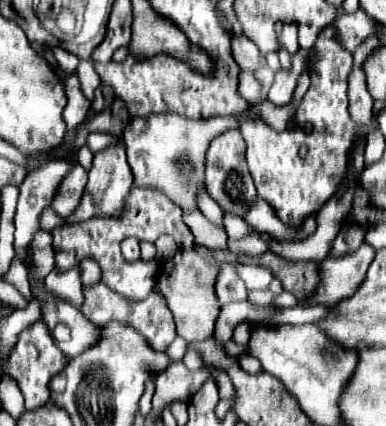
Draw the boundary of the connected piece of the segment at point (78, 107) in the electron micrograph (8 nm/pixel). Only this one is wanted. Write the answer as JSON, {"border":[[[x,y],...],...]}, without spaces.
{"border":[[[57,71],[57,75],[65,81],[67,85],[67,109],[63,111],[63,119],[65,119],[67,130],[75,129],[77,125],[81,125],[91,109],[91,103],[89,99],[81,93],[81,83],[75,75],[71,77],[65,77],[61,71]]]}

